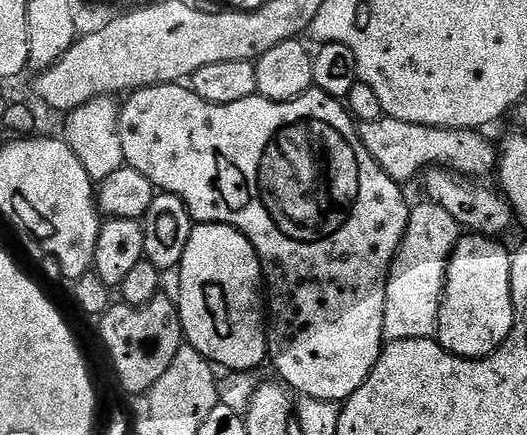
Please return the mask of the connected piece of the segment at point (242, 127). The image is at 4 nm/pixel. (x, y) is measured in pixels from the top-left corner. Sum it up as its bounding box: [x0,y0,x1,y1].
[118,84,412,403]

